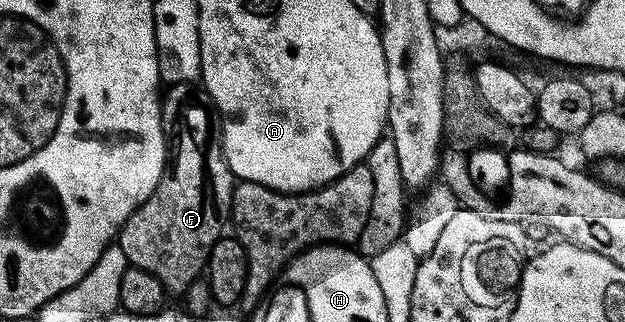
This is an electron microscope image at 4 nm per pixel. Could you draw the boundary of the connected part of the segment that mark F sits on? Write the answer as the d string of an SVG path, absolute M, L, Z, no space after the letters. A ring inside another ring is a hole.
M191 83L172 84L164 92L161 101L161 123L165 126L167 140L166 169L151 197L140 203L129 220L121 226L119 246L130 267L138 267L154 275L164 285L166 292L184 293L206 270L212 246L222 239L233 206L235 177L229 172L225 154L221 151L214 108L200 86Z

